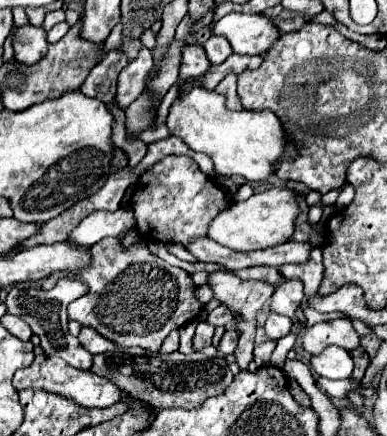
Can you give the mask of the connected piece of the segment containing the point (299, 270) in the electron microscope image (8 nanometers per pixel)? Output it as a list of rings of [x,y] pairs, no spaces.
[[[311,248],[307,262],[279,266],[279,272],[285,280],[303,280],[305,296],[315,296],[323,278],[323,258],[321,248]]]

